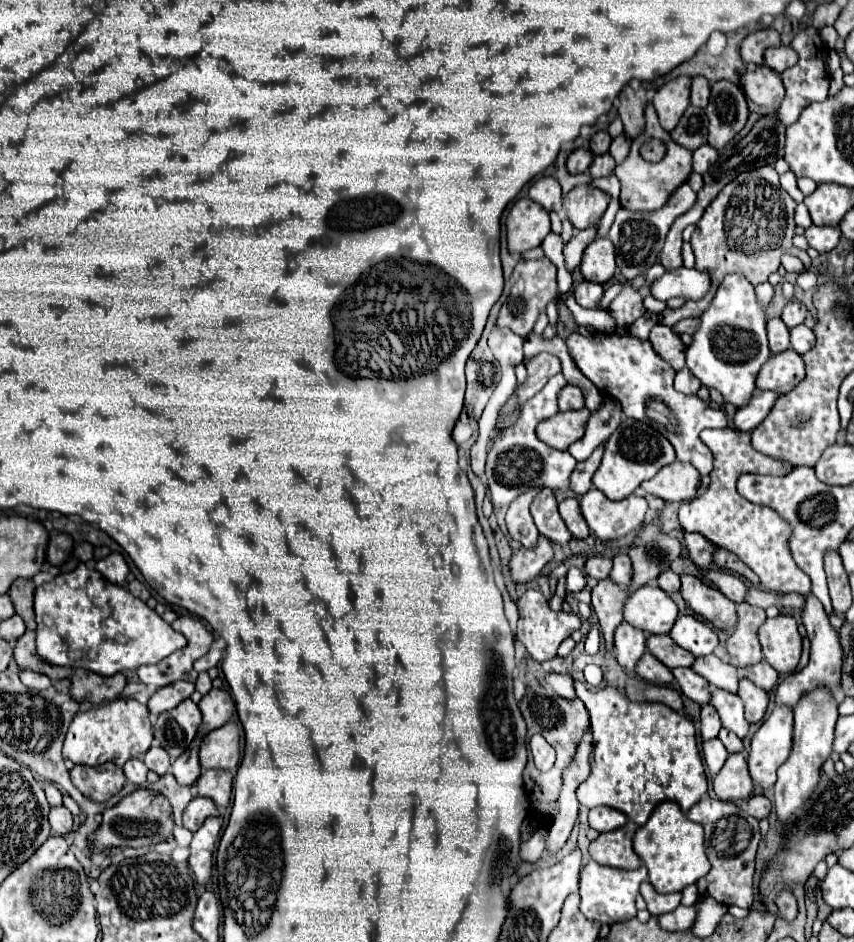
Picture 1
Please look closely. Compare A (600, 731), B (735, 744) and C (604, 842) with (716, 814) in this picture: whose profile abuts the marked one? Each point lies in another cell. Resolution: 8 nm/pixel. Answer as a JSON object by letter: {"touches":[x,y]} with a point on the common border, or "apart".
{"A":{"touches":[696,803]},"B":"apart","C":"apart"}

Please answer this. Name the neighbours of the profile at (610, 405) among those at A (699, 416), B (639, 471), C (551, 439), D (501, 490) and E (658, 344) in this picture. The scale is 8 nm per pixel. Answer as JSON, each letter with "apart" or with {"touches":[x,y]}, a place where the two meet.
{"A":{"touches":[618,402]},"B":{"touches":[612,431]},"C":{"touches":[584,432]},"D":{"touches":[573,456]},"E":"apart"}

